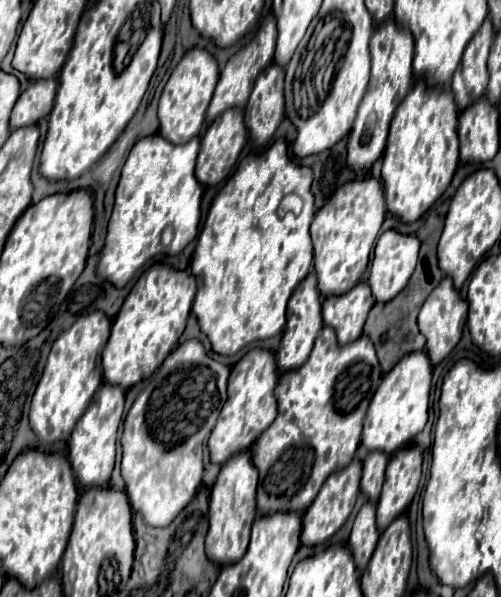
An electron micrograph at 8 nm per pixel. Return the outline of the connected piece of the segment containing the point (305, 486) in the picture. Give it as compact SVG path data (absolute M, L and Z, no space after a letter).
M330 326L320 330L308 362L280 376L276 386L278 416L256 440L256 446L250 448L252 462L260 472L258 514L304 514L326 478L344 470L344 466L354 460L362 436L364 414L380 378L382 370L368 336L340 346Z

